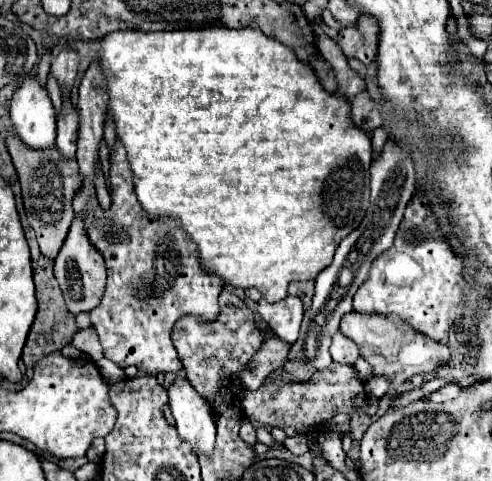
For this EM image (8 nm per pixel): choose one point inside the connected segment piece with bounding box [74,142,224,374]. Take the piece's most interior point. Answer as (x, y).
(154, 278)

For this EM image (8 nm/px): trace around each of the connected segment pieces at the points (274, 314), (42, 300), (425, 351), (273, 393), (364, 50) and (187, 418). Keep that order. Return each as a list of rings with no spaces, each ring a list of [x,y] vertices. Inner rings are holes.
[[[286,296],[280,302],[258,302],[258,314],[268,322],[274,336],[278,336],[286,344],[294,344],[298,338],[300,322],[302,322],[302,302],[298,296]]]
[[[40,258],[36,268],[34,268],[34,284],[36,284],[36,298],[38,298],[38,314],[36,314],[36,320],[28,332],[28,340],[26,340],[26,346],[24,346],[24,352],[22,352],[22,360],[26,366],[34,366],[40,358],[44,358],[46,354],[50,352],[56,352],[60,350],[62,346],[66,346],[72,338],[72,334],[78,330],[76,324],[74,324],[74,314],[66,310],[66,304],[64,304],[64,296],[58,288],[58,282],[54,278],[54,260],[48,260],[48,258]]]
[[[348,312],[340,322],[340,332],[358,346],[360,356],[372,366],[372,374],[388,378],[392,388],[404,384],[414,374],[436,372],[450,360],[450,348],[446,344],[430,340],[398,318]]]
[[[333,362],[328,370],[316,372],[312,382],[306,384],[284,384],[278,388],[278,378],[270,384],[264,382],[256,392],[244,392],[242,406],[244,414],[250,420],[260,420],[262,424],[278,426],[288,436],[300,432],[320,432],[320,422],[326,418],[332,418],[334,414],[345,413],[351,415],[353,412],[352,400],[360,393],[364,393],[364,382],[356,377],[356,372],[350,365]]]
[[[360,14],[352,28],[340,30],[334,42],[346,58],[356,58],[362,64],[372,64],[378,45],[378,22],[366,14]]]
[[[176,380],[168,388],[170,410],[176,418],[176,430],[184,442],[192,446],[196,456],[212,454],[216,438],[214,410],[196,394],[188,380]]]

